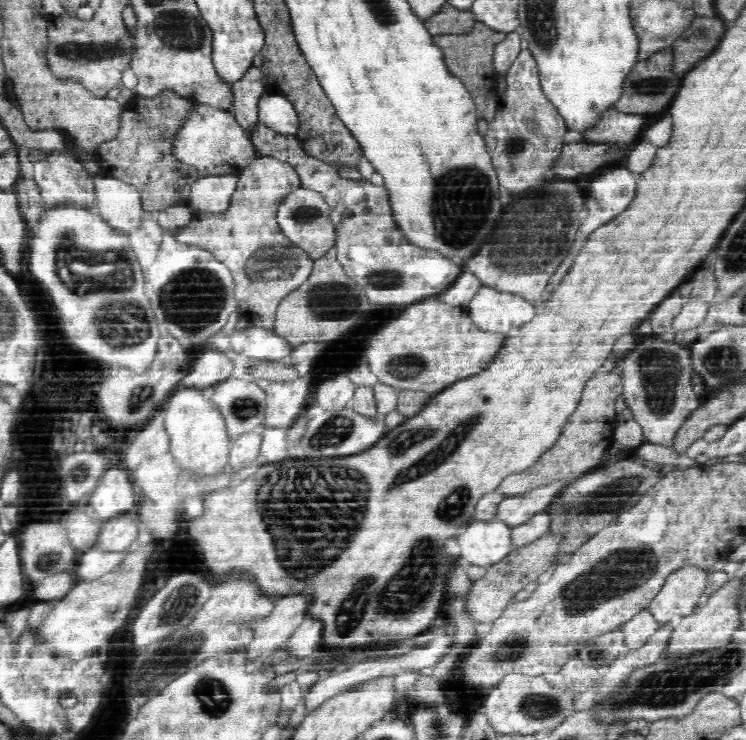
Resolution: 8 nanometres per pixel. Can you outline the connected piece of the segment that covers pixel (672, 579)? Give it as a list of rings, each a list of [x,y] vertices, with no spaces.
[[[684,564],[672,570],[646,609],[659,623],[692,614],[703,598],[708,575],[708,569],[695,564]]]

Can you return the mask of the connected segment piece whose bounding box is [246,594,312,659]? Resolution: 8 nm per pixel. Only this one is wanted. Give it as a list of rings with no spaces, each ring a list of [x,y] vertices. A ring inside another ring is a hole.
[[[292,594],[279,598],[274,614],[270,613],[268,618],[253,626],[254,638],[246,646],[247,656],[254,659],[256,656],[270,655],[287,643],[307,617],[304,612],[310,608],[310,602],[312,600],[308,594]]]

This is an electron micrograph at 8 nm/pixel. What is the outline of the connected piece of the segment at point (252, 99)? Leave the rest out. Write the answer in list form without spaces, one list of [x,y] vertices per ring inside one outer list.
[[[249,68],[248,72],[244,74],[244,76],[237,81],[233,82],[233,93],[234,93],[234,102],[232,105],[232,108],[230,109],[233,113],[234,116],[237,118],[237,121],[240,123],[240,126],[244,128],[246,131],[246,134],[250,136],[250,142],[251,138],[253,137],[253,134],[258,130],[259,127],[259,110],[258,110],[258,98],[260,98],[260,94],[267,88],[265,84],[264,77],[260,74],[260,69],[257,68]]]

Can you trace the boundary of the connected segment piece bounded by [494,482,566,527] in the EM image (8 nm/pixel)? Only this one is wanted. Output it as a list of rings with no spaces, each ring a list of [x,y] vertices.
[[[554,483],[548,486],[541,486],[538,490],[518,495],[515,497],[506,497],[496,506],[496,514],[494,519],[507,524],[509,527],[524,524],[530,520],[536,512],[545,510],[550,505],[556,494],[564,488],[564,483]]]

